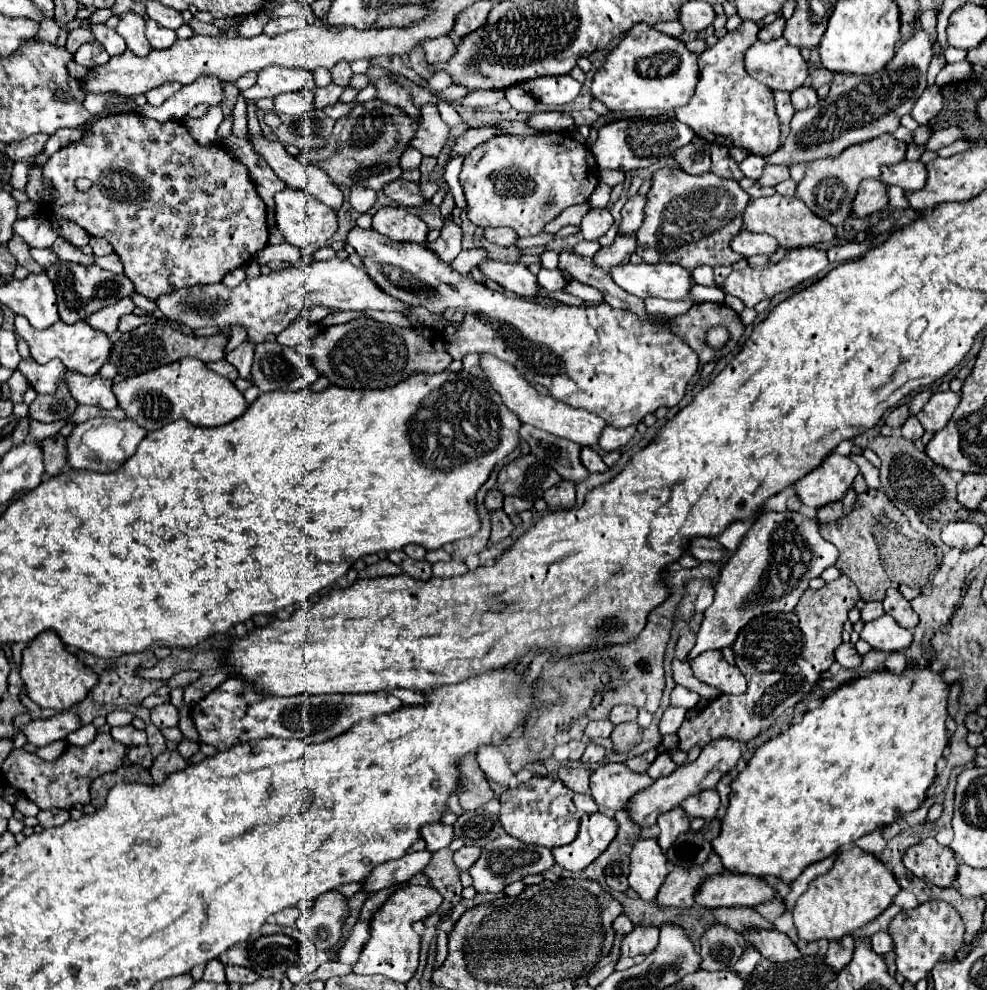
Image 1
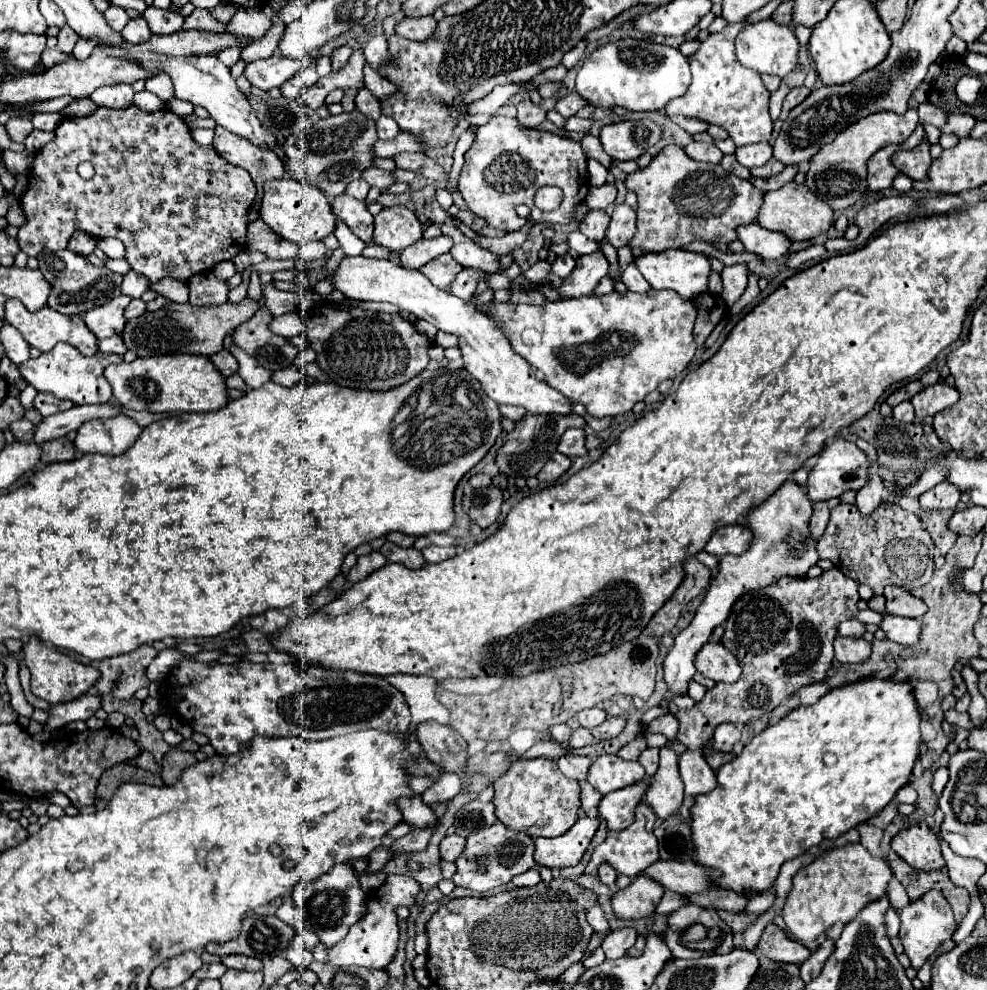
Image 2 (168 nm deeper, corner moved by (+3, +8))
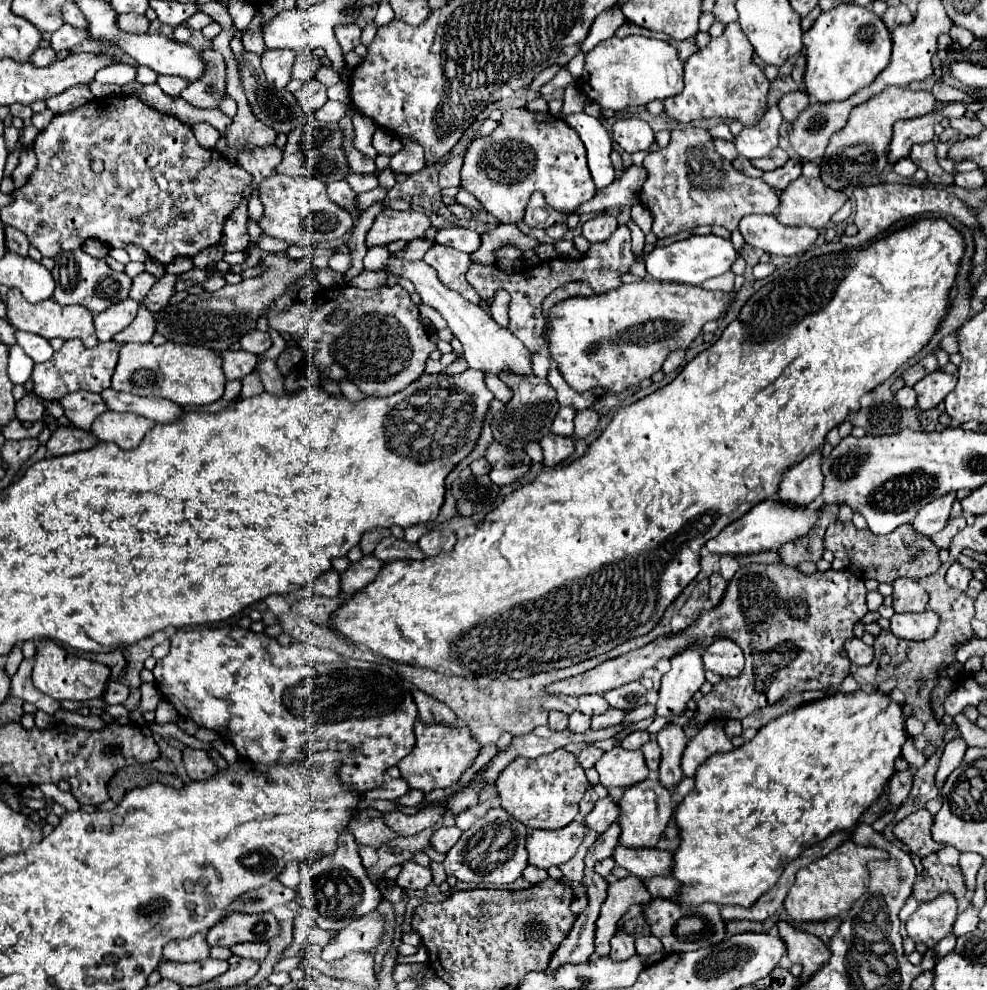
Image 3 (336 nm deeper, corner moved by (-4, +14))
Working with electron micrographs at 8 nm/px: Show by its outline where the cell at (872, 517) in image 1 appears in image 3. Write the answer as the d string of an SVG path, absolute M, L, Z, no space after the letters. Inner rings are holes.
M832 523L824 535L824 547L842 559L856 577L876 579L878 583L892 583L898 577L920 579L934 573L940 567L938 547L928 539L918 535L910 525L900 525L888 535L874 535L872 531L856 531L852 523Z

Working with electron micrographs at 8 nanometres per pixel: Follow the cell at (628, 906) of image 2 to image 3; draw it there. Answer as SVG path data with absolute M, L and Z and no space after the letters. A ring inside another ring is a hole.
M628 875L624 879L616 879L608 885L608 899L600 909L600 917L596 921L596 937L594 951L604 957L610 953L610 939L616 933L618 919L628 911L628 907L636 903L648 903L652 897L644 889L642 879L636 875Z

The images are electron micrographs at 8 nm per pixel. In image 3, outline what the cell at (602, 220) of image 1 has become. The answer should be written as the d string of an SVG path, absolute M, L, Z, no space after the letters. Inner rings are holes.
M600 213L596 215L594 219L586 221L582 225L582 235L590 241L590 243L596 243L596 241L606 241L618 227L618 221L612 217L612 215L606 215L606 213Z

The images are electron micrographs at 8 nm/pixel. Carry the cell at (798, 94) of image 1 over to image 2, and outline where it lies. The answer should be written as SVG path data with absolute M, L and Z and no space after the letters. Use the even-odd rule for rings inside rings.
M797 87L797 89L791 89L789 91L789 95L785 97L785 101L783 101L783 109L781 109L781 119L787 119L789 117L789 111L795 107L795 105L799 105L807 95L809 95L811 91L807 89L807 87Z

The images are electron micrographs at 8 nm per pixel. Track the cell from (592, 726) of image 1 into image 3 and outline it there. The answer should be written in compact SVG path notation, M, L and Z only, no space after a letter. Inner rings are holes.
M582 695L578 699L578 711L586 713L586 715L600 715L604 711L608 711L610 705L606 703L606 699L602 695Z

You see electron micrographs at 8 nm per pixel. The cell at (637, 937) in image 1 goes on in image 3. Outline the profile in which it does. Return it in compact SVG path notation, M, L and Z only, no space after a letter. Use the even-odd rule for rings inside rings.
M624 931L616 933L616 935L612 937L610 945L612 945L612 949L610 949L608 957L614 959L614 961L624 961L624 959L636 955L636 949L634 949L634 937L628 935L628 933L624 933Z

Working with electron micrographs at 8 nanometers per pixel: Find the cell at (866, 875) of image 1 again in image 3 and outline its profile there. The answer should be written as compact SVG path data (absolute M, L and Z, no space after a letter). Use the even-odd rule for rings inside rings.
M848 839L844 845L840 845L826 857L812 861L808 867L796 873L796 881L784 899L786 913L796 921L820 921L820 919L832 919L836 915L842 915L852 907L852 903L856 903L866 893L868 887L866 863L884 857L886 855L882 853L882 849L864 847Z

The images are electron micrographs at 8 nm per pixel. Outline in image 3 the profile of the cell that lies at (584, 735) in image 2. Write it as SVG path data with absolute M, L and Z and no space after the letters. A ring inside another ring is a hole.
M580 711L570 713L570 717L568 717L568 729L574 731L574 733L588 731L590 729L590 717L584 715L584 713L580 713Z

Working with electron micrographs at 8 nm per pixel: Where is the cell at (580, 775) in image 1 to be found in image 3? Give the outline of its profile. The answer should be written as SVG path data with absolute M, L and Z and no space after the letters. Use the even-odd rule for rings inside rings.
M584 747L580 753L578 753L578 761L580 761L580 765L584 767L584 769L588 769L588 767L592 767L600 757L602 757L602 749L596 749L596 747Z

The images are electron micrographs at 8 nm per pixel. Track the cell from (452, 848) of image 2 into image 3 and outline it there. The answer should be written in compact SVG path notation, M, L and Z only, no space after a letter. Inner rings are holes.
M440 827L432 833L430 845L438 853L448 853L448 849L452 849L452 845L460 839L460 835L462 835L462 831L458 827Z

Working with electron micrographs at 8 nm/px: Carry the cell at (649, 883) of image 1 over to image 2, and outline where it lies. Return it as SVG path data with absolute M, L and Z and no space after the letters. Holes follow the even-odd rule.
M641 801L635 809L635 823L629 825L625 831L619 831L619 833L609 833L609 837L593 851L593 859L591 863L587 865L587 873L595 873L595 867L599 867L603 861L611 863L619 873L631 877L631 879L637 879L647 867L651 867L653 863L659 861L659 847L657 847L657 837L653 835L653 825L655 825L657 817L655 813L651 811L651 807Z

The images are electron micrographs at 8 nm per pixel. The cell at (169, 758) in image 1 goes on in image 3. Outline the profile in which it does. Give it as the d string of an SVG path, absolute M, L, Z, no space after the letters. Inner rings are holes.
M190 747L184 749L184 765L194 781L204 781L218 773L216 763L204 749L190 749Z

